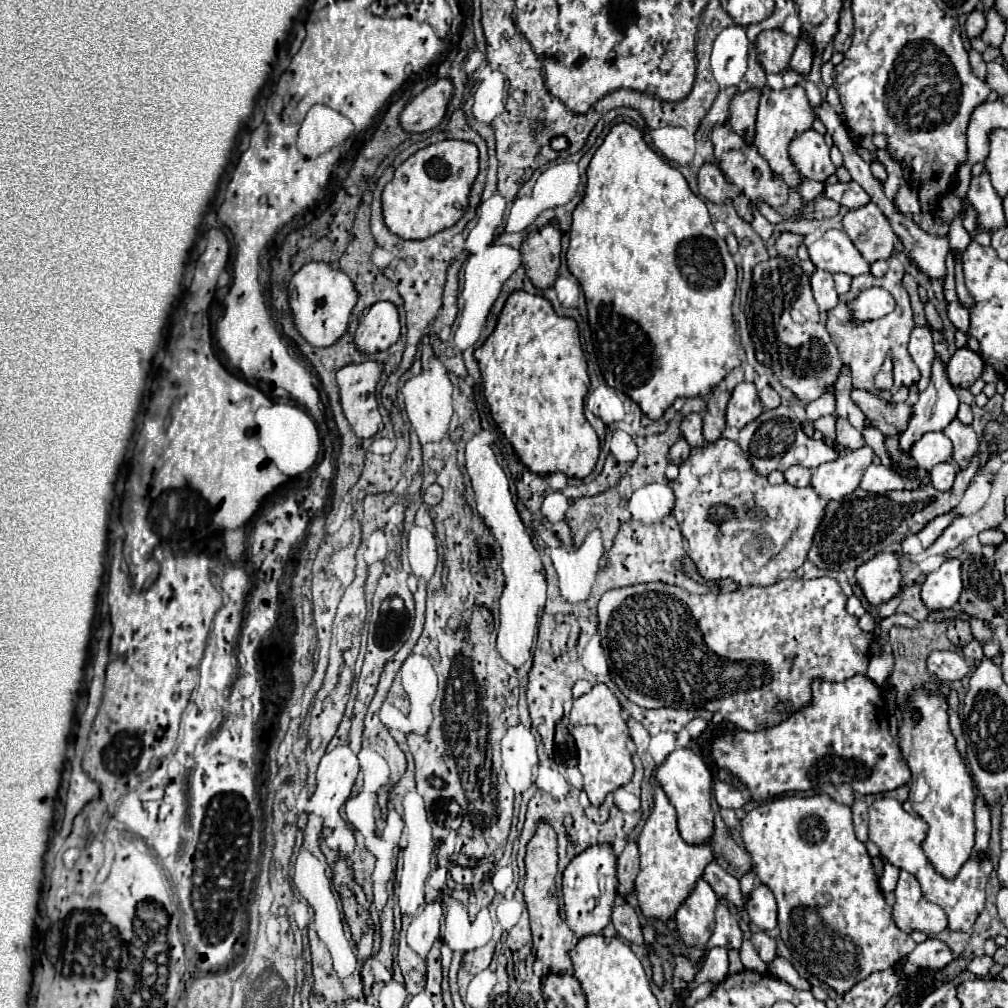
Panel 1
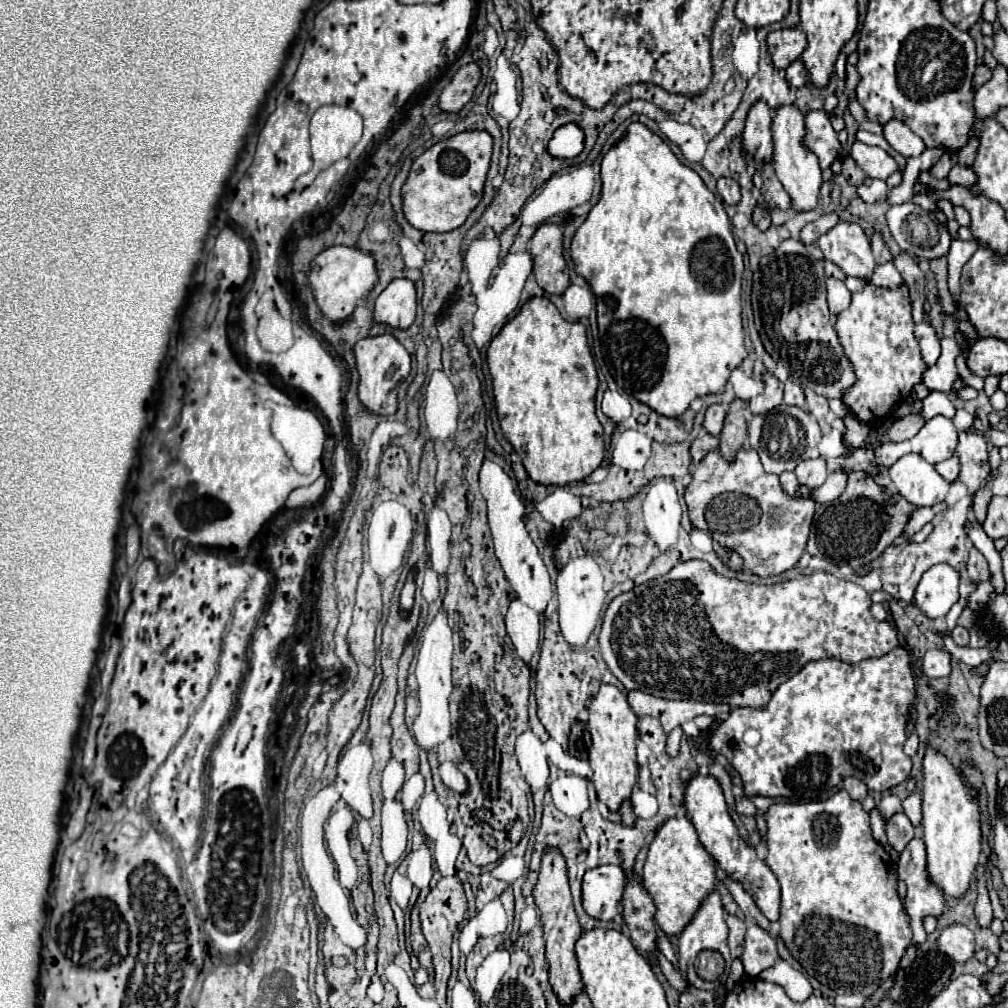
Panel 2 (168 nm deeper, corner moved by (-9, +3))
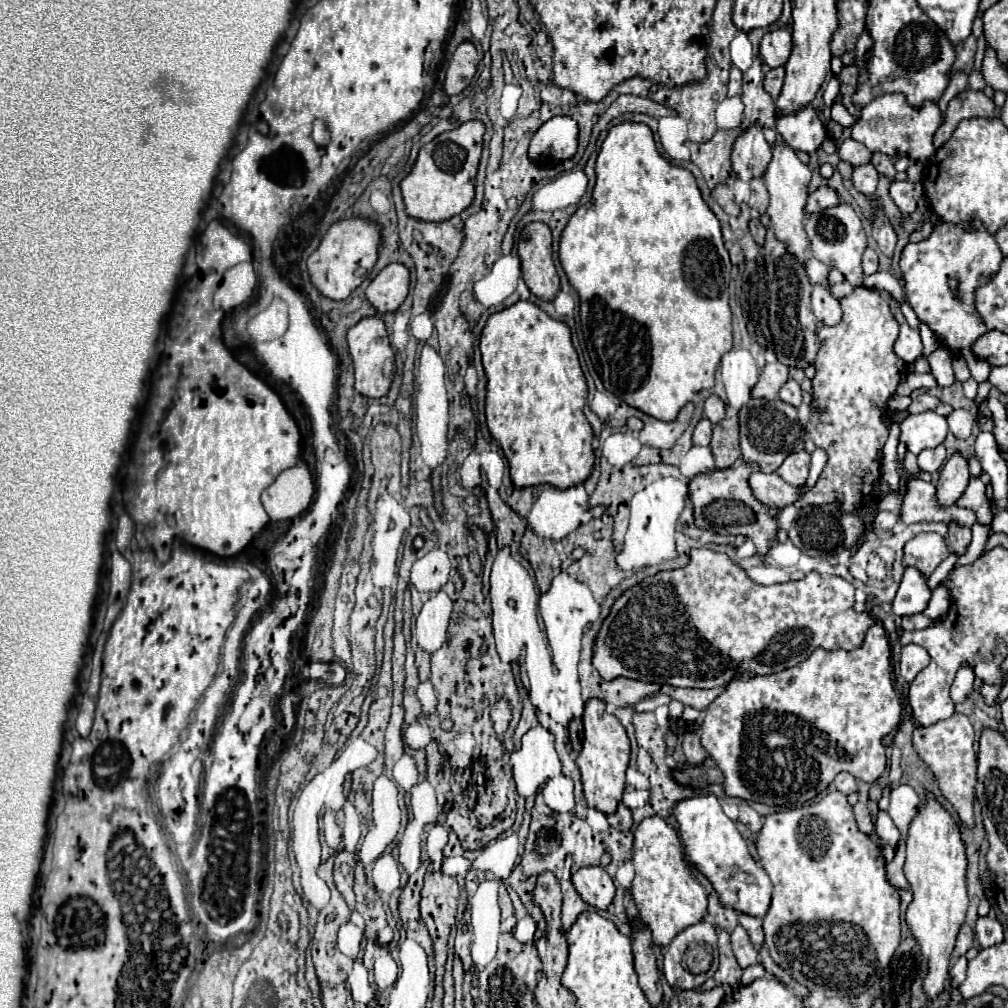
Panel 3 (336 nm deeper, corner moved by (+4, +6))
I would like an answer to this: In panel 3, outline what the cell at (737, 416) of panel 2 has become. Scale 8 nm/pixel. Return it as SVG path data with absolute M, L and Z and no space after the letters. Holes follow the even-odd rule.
M728 406L726 418L720 424L714 424L712 436L712 452L716 460L716 468L730 468L740 456L740 442L738 442L738 412Z

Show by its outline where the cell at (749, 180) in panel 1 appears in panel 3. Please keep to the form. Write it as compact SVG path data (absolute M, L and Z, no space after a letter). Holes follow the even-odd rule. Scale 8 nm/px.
M762 178L752 180L752 182L750 182L750 190L752 190L752 194L750 194L748 206L750 206L750 208L756 208L760 214L764 214L766 208L768 208L768 190L766 190L764 180L762 180Z

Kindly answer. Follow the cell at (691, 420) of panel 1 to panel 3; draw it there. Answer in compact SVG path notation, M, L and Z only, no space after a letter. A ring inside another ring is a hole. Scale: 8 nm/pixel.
M712 394L704 404L704 418L712 420L712 424L718 424L724 420L724 414L726 414L726 404L716 394Z

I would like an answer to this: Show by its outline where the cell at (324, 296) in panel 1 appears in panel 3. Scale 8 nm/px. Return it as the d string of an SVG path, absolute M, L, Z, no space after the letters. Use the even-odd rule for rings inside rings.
M342 218L334 222L322 238L318 250L308 258L312 284L332 300L344 300L358 288L378 260L380 224L370 218Z

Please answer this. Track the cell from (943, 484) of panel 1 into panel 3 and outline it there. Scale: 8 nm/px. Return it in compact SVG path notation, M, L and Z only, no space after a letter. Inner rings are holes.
M940 444L936 448L926 448L926 450L922 450L918 454L918 466L922 470L926 470L926 472L940 470L942 464L944 464L944 460L946 460L946 448L944 448L944 444Z

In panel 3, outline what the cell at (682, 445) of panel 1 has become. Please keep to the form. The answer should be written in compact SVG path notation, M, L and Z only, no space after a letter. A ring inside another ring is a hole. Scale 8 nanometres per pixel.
M702 418L694 430L694 436L692 436L692 442L696 446L708 446L710 444L710 438L712 438L712 422L708 418Z

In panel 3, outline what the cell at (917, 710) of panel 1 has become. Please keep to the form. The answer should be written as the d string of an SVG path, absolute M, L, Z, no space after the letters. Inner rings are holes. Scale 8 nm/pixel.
M928 796L918 816L910 824L910 832L906 838L904 874L912 890L912 902L906 908L906 924L914 940L920 944L920 954L926 956L928 962L924 992L930 1000L936 1000L940 996L946 980L950 978L950 954L954 950L954 940L968 908L966 864L968 862L958 824L932 796Z

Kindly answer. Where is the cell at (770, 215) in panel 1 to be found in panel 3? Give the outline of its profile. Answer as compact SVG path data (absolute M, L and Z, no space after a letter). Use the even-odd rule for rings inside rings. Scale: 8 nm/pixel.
M748 128L738 136L732 150L732 170L744 182L762 178L772 160L772 148L762 136L760 128Z

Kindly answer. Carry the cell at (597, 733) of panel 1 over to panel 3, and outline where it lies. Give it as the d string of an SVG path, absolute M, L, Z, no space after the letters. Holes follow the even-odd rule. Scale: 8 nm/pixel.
M592 698L584 710L584 742L582 752L576 758L576 764L582 772L584 796L590 808L596 808L604 814L616 812L616 806L622 798L624 790L624 772L630 762L630 740L626 736L624 726L616 716L606 714L604 702Z

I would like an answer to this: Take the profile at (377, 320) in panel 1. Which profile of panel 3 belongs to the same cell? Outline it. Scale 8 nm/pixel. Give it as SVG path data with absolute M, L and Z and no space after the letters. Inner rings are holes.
M394 262L380 270L380 274L366 288L366 296L370 304L378 310L378 314L394 312L406 298L410 288L410 272L404 264Z

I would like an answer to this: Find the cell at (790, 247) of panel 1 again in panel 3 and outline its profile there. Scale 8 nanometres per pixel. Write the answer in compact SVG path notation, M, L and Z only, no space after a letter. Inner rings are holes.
M820 186L816 192L810 194L808 204L806 204L806 212L822 212L828 206L836 206L840 202L840 196L836 190L832 190L830 186Z

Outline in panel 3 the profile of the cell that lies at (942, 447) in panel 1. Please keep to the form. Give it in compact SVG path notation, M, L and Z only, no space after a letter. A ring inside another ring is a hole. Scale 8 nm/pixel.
M926 410L920 414L908 414L902 420L900 440L908 446L910 452L920 454L924 448L936 448L944 442L948 434L946 418L936 414L934 410Z

